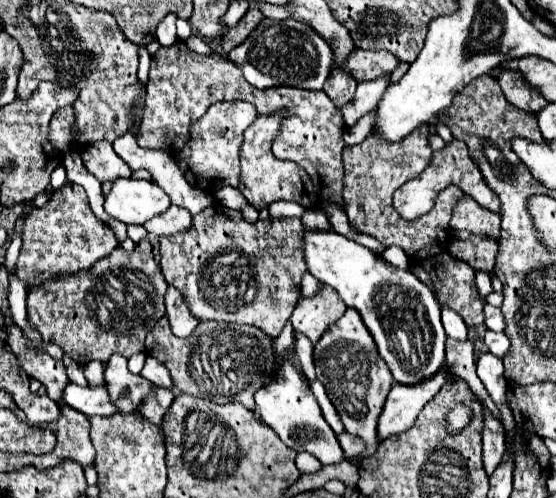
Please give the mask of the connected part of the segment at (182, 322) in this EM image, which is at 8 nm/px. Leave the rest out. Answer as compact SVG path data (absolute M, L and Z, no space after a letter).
M168 285L168 293L166 293L166 317L170 321L172 333L176 337L188 337L194 333L196 325L200 323L188 309L188 305L184 303L184 297L180 295L180 291L172 285Z

